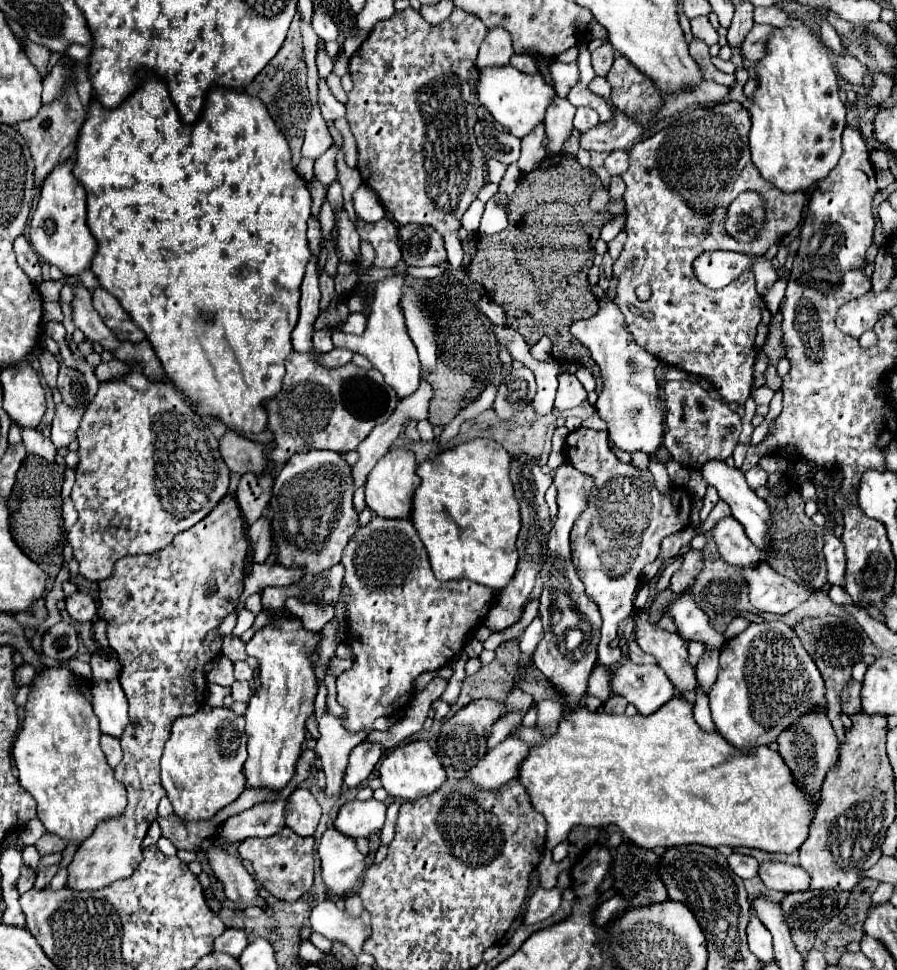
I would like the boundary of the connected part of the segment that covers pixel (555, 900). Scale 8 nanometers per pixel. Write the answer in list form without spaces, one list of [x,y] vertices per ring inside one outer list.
[[[561,872],[559,874],[559,882],[555,888],[547,890],[547,888],[537,888],[537,892],[529,898],[527,904],[527,912],[525,912],[525,924],[535,924],[541,922],[545,918],[549,918],[561,902],[561,890],[571,882],[569,872]]]

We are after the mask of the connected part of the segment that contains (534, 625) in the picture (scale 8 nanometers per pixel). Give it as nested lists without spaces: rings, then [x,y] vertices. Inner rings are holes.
[[[535,616],[535,620],[525,628],[521,640],[519,640],[519,648],[523,654],[533,654],[537,644],[541,642],[543,638],[543,624],[541,624],[541,616]]]

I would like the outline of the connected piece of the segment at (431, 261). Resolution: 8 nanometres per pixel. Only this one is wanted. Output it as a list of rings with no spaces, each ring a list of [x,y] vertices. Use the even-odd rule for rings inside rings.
[[[405,224],[399,228],[403,260],[409,266],[435,266],[445,260],[445,244],[441,234],[431,226]]]

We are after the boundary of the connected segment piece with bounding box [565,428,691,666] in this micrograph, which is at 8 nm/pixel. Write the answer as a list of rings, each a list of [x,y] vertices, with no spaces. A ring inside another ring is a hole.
[[[579,428],[571,432],[565,442],[565,454],[573,466],[595,478],[593,502],[589,502],[571,530],[571,550],[585,592],[603,616],[597,662],[613,666],[621,660],[621,650],[611,648],[609,642],[617,638],[619,622],[633,610],[633,596],[641,586],[641,572],[657,558],[661,540],[689,524],[691,498],[683,488],[673,488],[669,496],[663,496],[655,488],[651,472],[623,464],[611,450],[607,434],[601,430]]]

